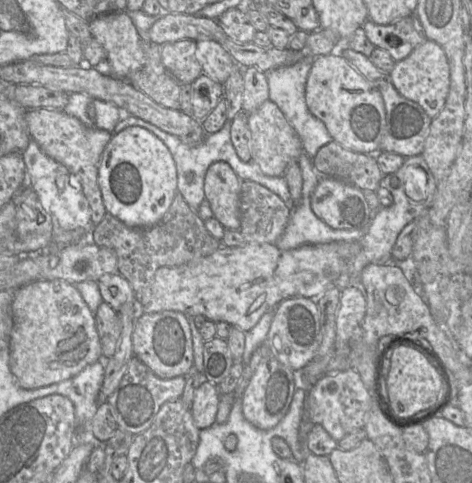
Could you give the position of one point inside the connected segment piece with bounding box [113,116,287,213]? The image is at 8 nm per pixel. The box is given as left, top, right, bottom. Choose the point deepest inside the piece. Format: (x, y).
(192, 162)

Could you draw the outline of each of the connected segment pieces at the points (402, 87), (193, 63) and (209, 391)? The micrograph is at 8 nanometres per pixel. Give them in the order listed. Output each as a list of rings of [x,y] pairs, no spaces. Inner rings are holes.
[[[425,40],[409,56],[396,62],[389,75],[399,94],[417,103],[431,119],[443,109],[450,87],[450,69],[444,50],[436,42]]]
[[[179,40],[160,46],[162,64],[180,84],[192,84],[202,72],[197,60],[196,41]]]
[[[205,381],[197,388],[191,405],[191,413],[198,429],[208,428],[215,423],[219,399],[217,385]]]

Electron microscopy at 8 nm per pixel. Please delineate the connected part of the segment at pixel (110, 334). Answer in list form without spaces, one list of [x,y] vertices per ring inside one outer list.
[[[105,301],[99,305],[94,317],[102,348],[102,359],[107,360],[116,350],[121,334],[120,319],[117,312]]]

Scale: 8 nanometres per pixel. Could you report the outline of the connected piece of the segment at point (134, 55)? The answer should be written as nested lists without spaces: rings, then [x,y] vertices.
[[[125,11],[104,14],[89,21],[94,40],[106,51],[110,76],[119,79],[141,68],[144,64],[143,42]]]

